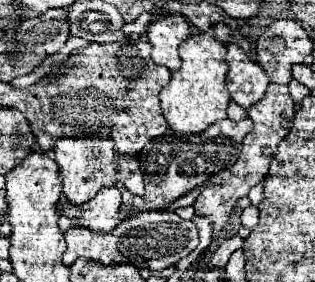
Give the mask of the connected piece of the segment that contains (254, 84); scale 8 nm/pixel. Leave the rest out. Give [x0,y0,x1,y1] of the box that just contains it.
[227,45,269,109]

